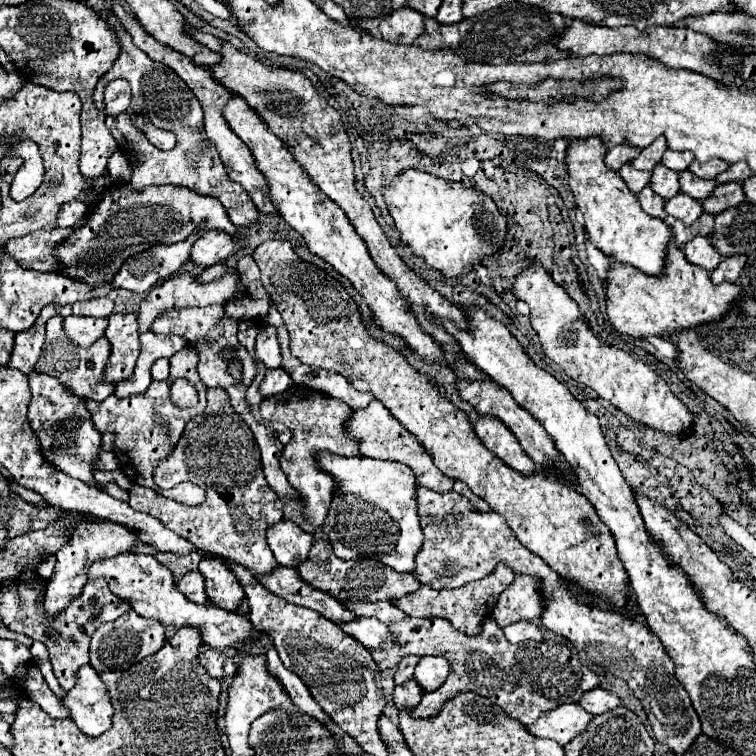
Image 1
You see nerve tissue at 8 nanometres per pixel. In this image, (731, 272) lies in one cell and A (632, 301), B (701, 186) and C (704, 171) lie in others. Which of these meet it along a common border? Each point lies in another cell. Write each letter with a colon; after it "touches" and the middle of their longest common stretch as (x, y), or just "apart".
A: touches (720, 282)
B: apart
C: apart

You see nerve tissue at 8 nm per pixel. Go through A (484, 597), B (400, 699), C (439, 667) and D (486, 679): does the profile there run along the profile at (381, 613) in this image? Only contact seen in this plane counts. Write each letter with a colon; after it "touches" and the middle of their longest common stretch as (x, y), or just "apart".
A: touches (400, 608)
B: apart
C: apart
D: touches (398, 621)

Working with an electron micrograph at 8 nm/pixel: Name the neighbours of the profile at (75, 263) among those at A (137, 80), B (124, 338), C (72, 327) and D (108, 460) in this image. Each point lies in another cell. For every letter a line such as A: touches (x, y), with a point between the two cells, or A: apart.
A: touches (193, 190)
B: apart
C: apart
D: apart

